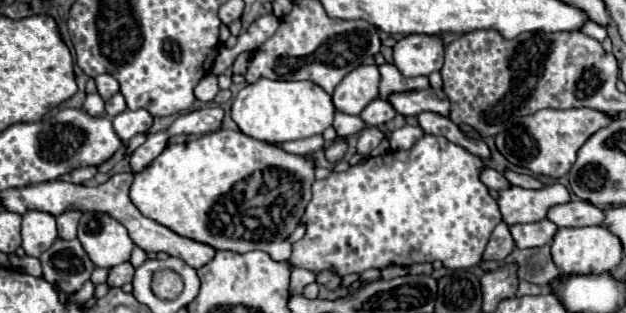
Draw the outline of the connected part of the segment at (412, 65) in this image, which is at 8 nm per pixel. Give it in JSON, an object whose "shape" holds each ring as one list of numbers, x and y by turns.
{"shape":[[408,35,394,45,394,65,404,77,430,75,444,65,444,43,440,35]]}

